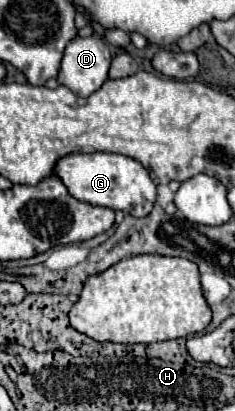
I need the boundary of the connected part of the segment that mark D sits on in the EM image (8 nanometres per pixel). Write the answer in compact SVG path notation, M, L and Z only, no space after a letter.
M74 37L64 49L56 79L78 97L92 95L108 79L110 59L112 55L102 37Z

